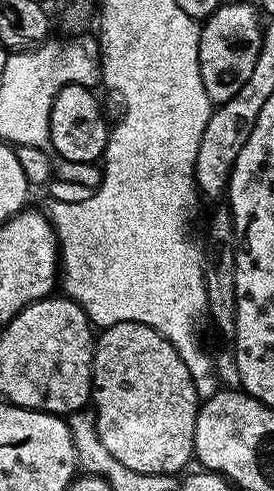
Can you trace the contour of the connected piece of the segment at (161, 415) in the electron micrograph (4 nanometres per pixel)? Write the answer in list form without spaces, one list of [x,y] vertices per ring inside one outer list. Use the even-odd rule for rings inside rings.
[[[116,323],[97,334],[94,346],[92,409],[96,414],[100,443],[104,443],[104,447],[108,447],[108,455],[112,455],[112,459],[120,459],[120,463],[124,463],[124,467],[137,473],[181,474],[187,468],[185,465],[194,457],[194,432],[196,431],[196,415],[199,404],[200,398],[192,383],[192,375],[188,371],[188,367],[184,367],[184,359],[180,359],[176,347],[172,347],[172,343],[168,343],[168,339],[164,339],[164,335],[160,335],[152,327],[144,327],[144,323]]]

